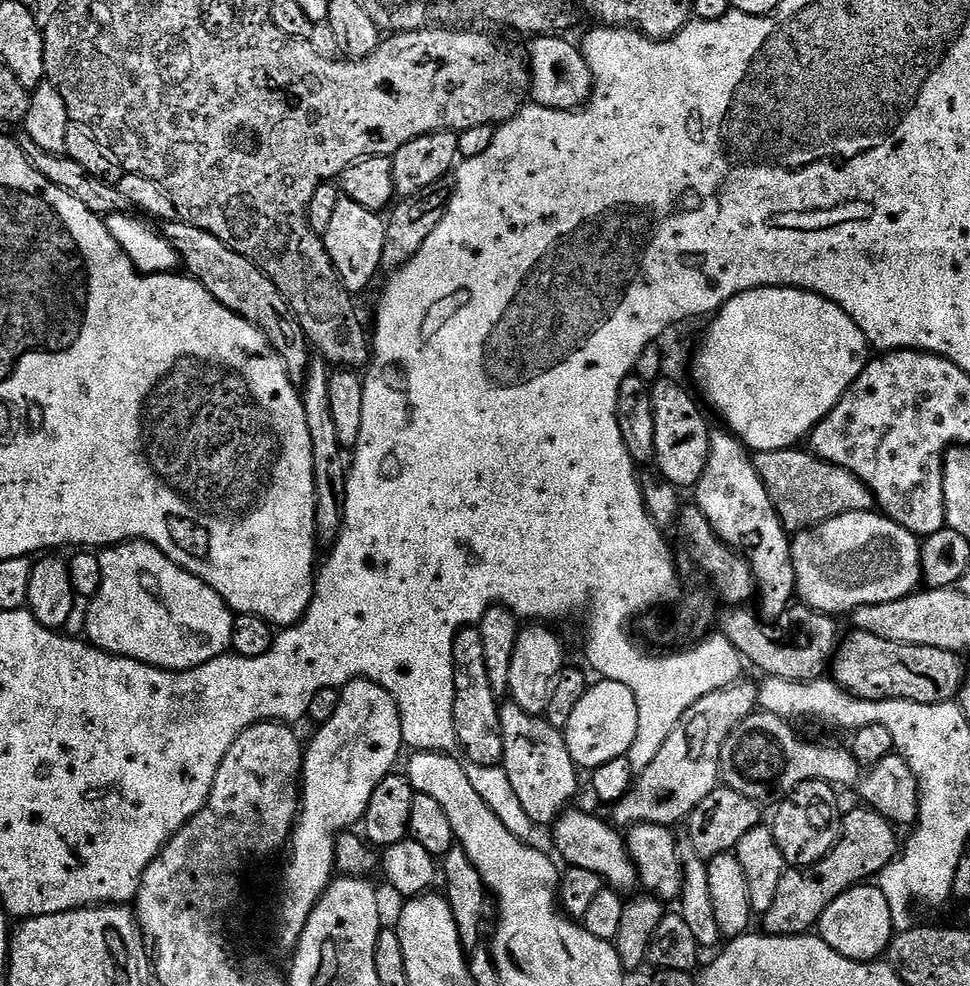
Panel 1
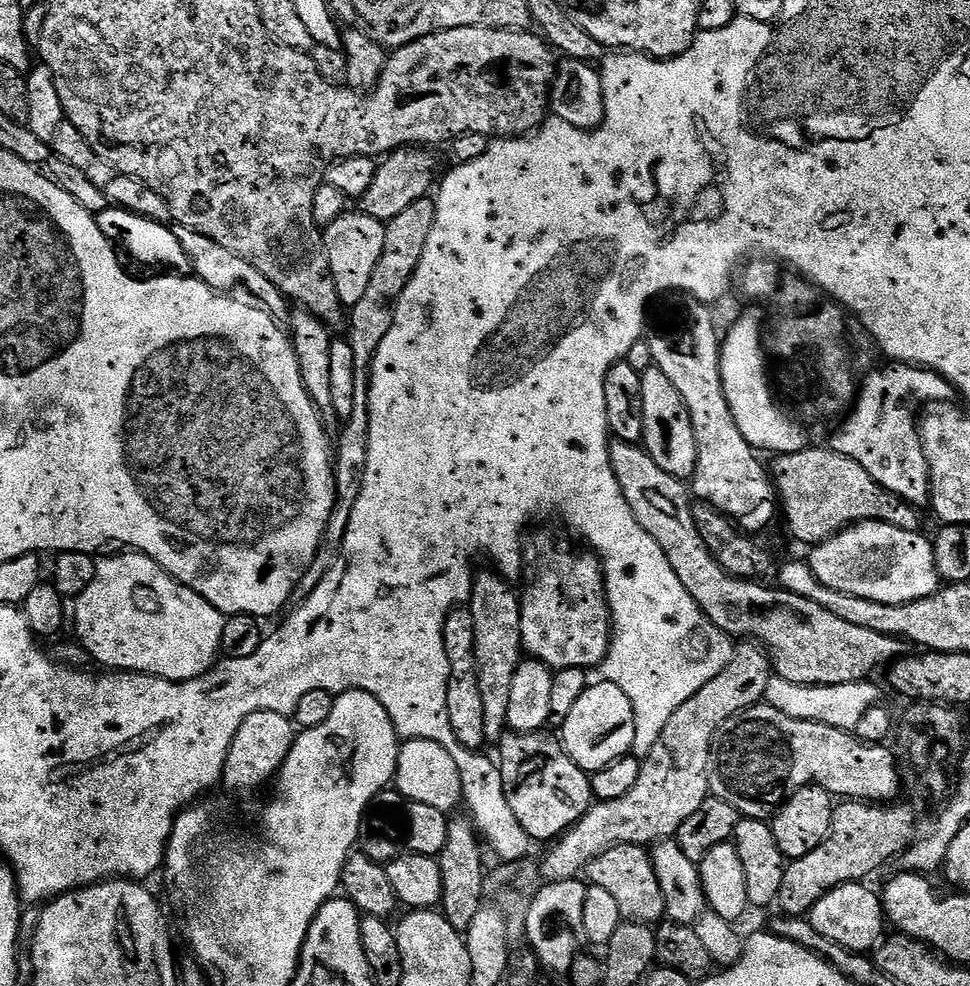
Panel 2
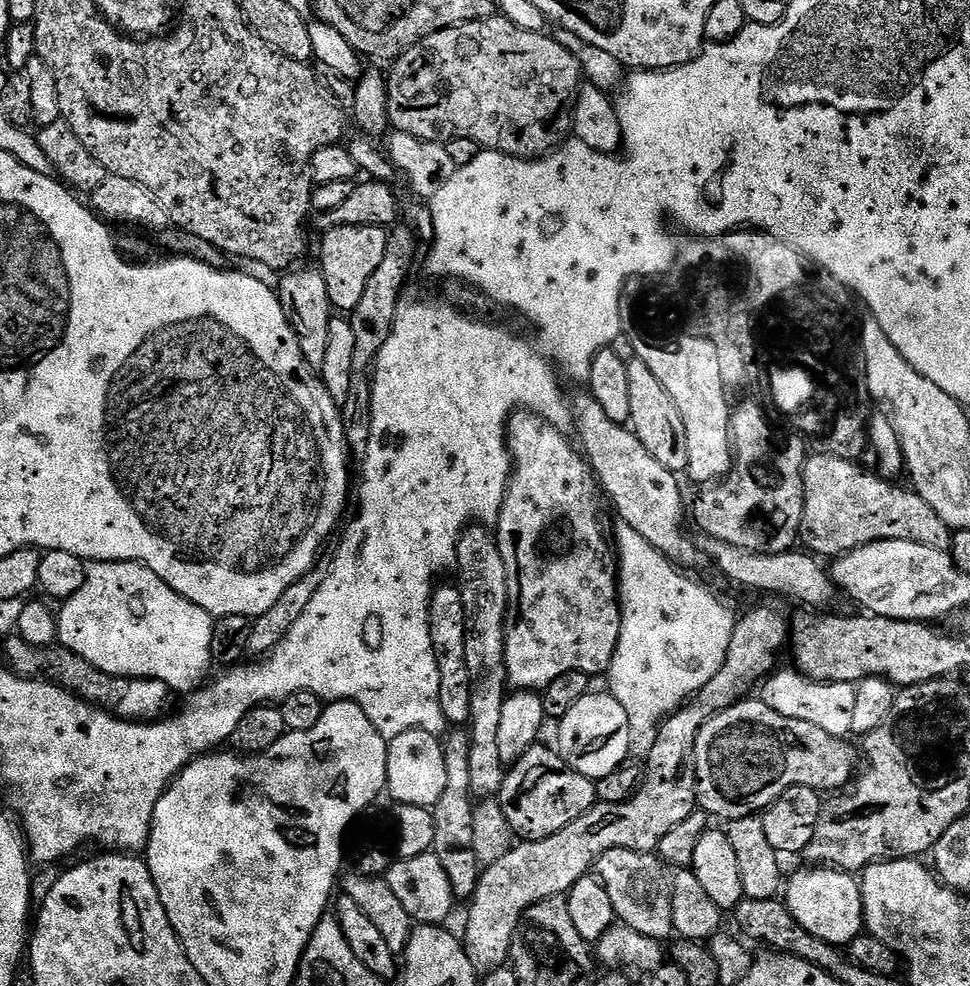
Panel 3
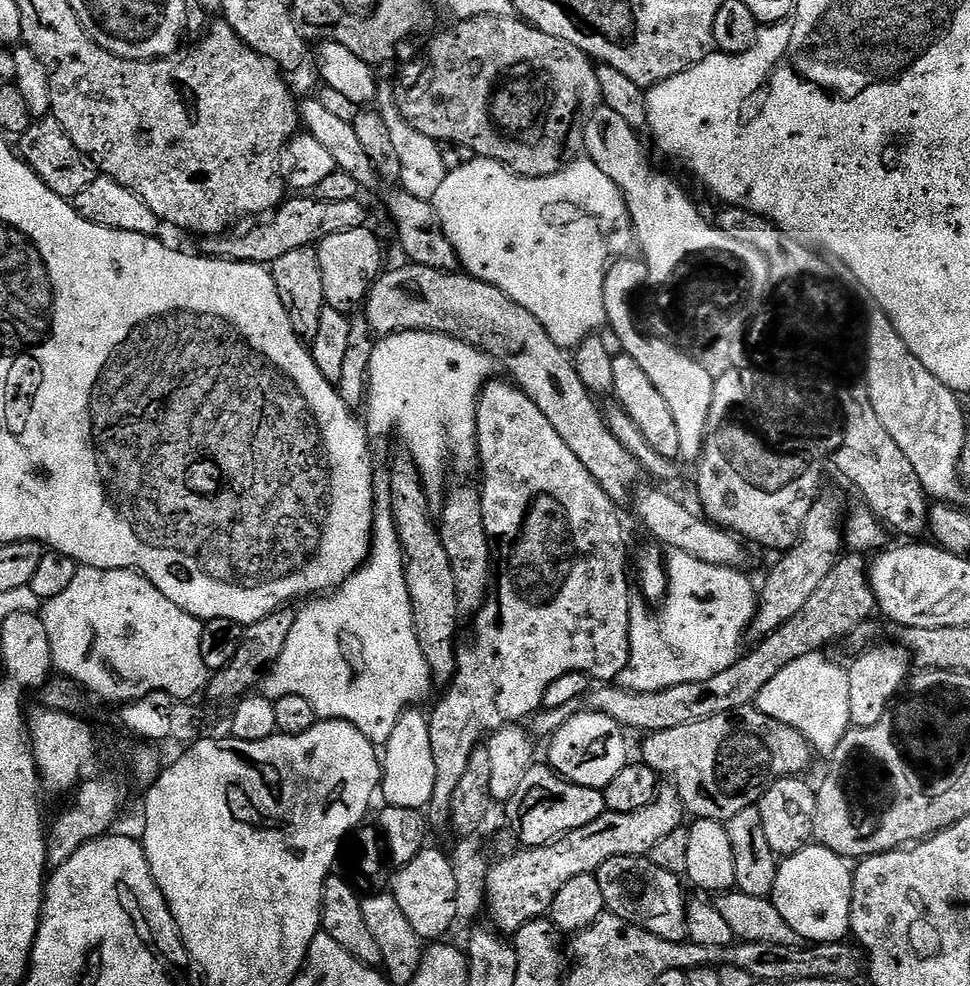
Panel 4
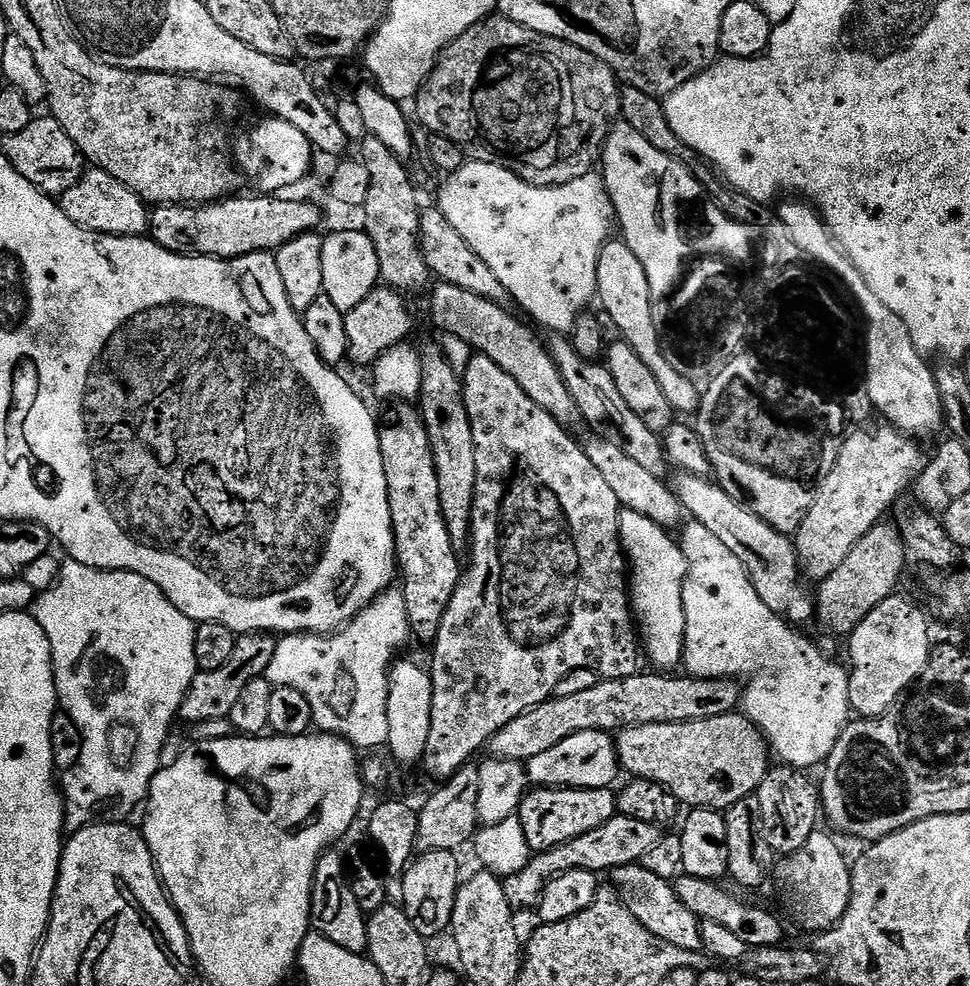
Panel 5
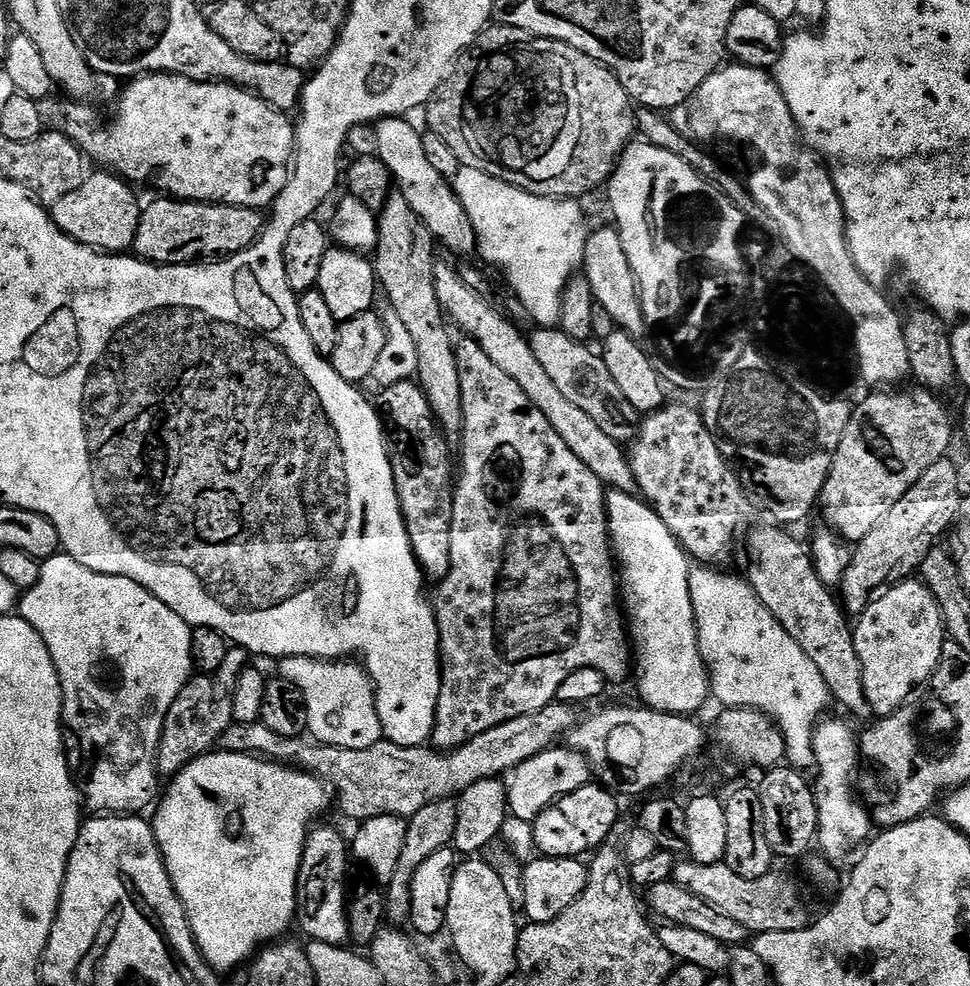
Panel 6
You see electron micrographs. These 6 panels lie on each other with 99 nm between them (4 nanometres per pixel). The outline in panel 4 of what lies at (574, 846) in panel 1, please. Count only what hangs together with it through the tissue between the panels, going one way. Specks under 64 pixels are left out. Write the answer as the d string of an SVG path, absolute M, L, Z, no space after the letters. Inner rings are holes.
M647 856L610 858L610 862L602 862L602 866L596 869L594 875L598 887L602 890L604 907L611 915L622 918L650 934L658 934L658 938L666 938L666 942L688 940L688 903L681 877L670 874L670 870L654 866L654 862Z

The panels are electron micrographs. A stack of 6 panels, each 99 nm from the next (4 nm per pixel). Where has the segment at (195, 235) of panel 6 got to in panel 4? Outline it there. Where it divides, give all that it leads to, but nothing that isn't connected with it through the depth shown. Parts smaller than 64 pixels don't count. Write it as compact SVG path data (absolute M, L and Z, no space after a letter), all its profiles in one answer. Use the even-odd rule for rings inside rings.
M300 194L295 197L297 200L292 200L292 198L285 199L284 203L280 205L279 208L275 209L267 218L261 219L259 222L249 223L247 226L249 228L244 228L241 232L236 232L237 230L228 230L223 234L208 234L203 237L204 240L200 244L199 251L203 253L205 256L210 256L213 258L219 258L221 260L241 260L242 262L246 262L247 264L262 264L265 266L271 266L275 260L278 258L282 258L282 254L286 254L289 250L302 250L303 248L310 248L313 246L318 246L322 243L326 238L330 238L330 234L342 234L342 230L354 230L355 228L365 227L369 223L368 221L368 212L366 209L360 205L361 201L359 199L355 200L322 200L319 198L309 198L307 195Z

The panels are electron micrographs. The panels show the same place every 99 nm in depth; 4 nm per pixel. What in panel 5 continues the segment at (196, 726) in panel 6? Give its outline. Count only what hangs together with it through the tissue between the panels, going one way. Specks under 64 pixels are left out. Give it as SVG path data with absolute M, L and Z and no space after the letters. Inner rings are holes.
M246 632L237 635L234 652L224 666L209 672L197 671L196 677L190 682L190 690L182 702L178 716L188 726L210 722L211 720L227 720L230 710L234 710L242 690L254 682L254 678L265 675L274 662L274 650L277 637L271 632Z

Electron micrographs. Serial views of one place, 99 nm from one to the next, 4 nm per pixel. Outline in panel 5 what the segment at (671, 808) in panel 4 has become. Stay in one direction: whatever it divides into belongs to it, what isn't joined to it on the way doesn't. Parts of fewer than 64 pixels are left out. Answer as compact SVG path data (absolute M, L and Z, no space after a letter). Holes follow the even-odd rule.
M617 814L610 822L606 822L598 830L592 830L590 834L574 838L570 842L558 845L557 848L535 853L524 869L519 870L513 876L504 878L502 881L509 905L514 910L535 909L548 883L563 872L586 870L597 874L603 874L603 872L608 874L613 868L621 868L627 864L643 861L646 850L651 850L654 842L658 842L661 835L661 829L657 825L638 822L634 818L626 818Z

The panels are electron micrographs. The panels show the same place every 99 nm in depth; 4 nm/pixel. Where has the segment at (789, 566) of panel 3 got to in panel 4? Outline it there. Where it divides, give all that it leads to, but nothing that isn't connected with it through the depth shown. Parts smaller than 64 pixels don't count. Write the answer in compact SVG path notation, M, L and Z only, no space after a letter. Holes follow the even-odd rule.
M644 488L636 496L636 512L644 528L660 546L669 544L672 550L686 550L702 562L734 568L743 565L745 545L733 533L709 522L699 511L691 512L680 500L656 488Z

